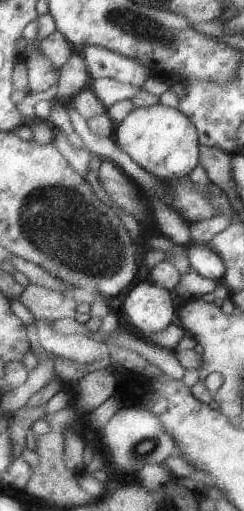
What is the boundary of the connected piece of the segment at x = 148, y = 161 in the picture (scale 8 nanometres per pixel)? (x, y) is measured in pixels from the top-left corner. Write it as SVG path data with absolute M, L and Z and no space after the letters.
M164 104L135 107L117 124L115 136L126 154L160 179L189 176L201 164L201 144L195 123L182 110Z

